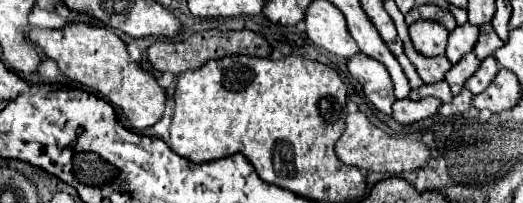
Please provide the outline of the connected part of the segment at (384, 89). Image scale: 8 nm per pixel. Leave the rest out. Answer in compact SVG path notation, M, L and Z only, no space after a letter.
M358 52L352 58L348 58L348 72L362 84L366 98L378 110L382 110L384 114L392 114L392 102L396 100L392 80L388 70L380 62Z

